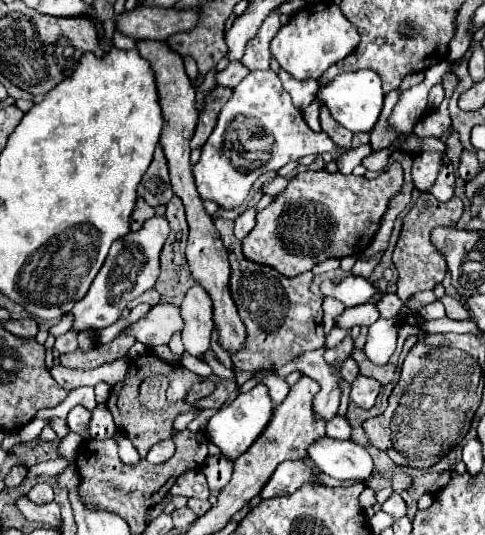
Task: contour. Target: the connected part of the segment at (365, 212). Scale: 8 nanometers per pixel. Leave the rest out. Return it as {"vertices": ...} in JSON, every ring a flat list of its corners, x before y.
{"vertices":[[396,161,372,181,356,175,328,173,324,169,298,173,290,179,288,187,256,215,254,229,242,241,242,251,246,259,270,265,286,277,310,271,314,263,330,257,358,255,370,245,388,209,388,201,400,193,402,183,404,171]]}

